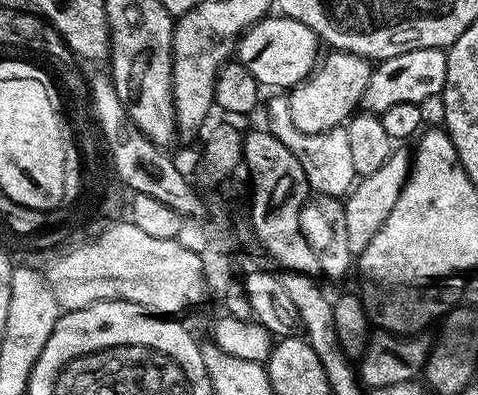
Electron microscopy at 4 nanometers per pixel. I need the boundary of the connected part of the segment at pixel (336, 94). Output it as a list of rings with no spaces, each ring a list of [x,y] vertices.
[[[328,50],[318,60],[318,66],[312,74],[289,91],[293,123],[297,125],[297,129],[303,133],[320,134],[322,131],[344,126],[362,104],[372,70],[372,60],[364,55]]]

